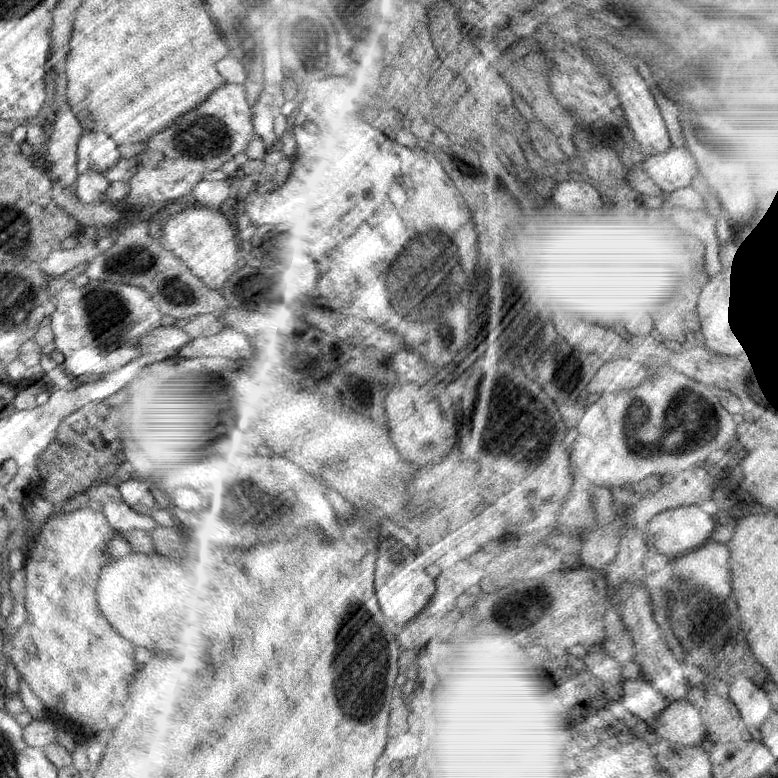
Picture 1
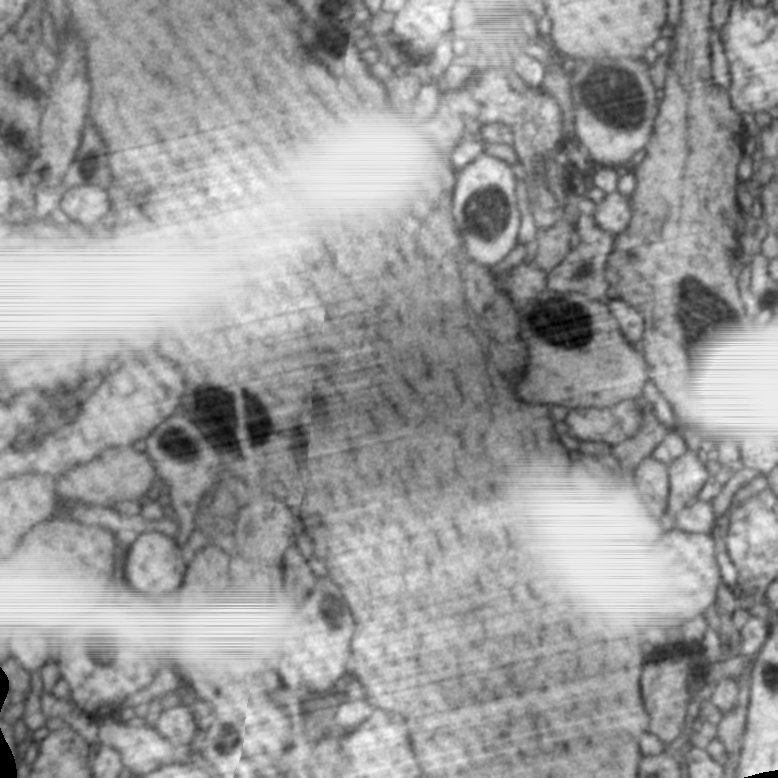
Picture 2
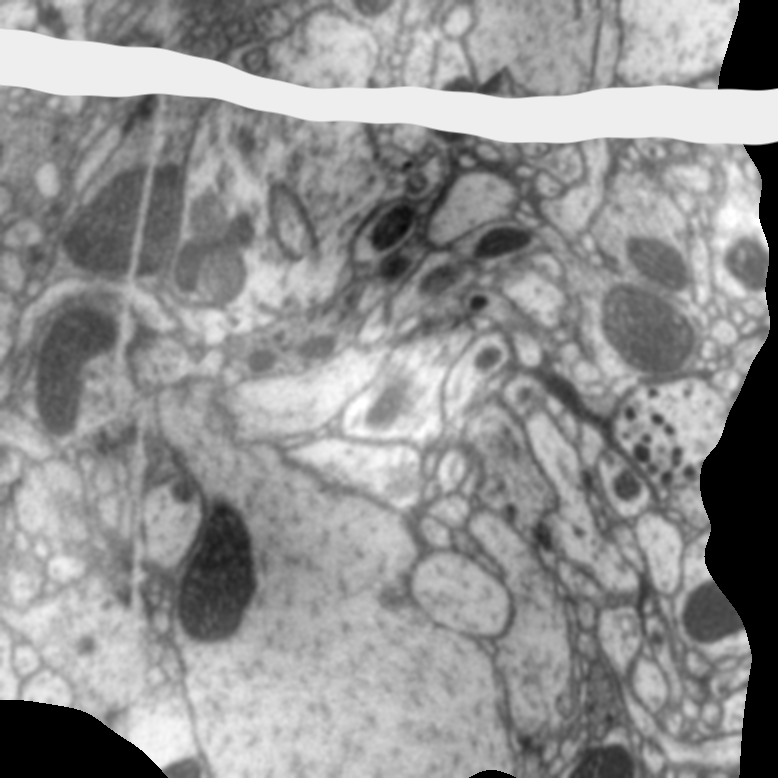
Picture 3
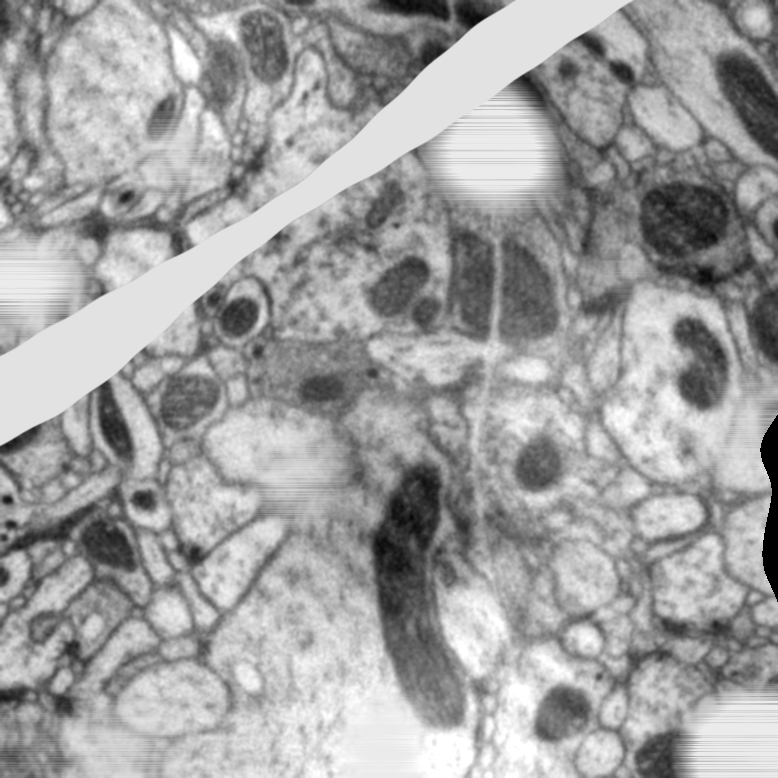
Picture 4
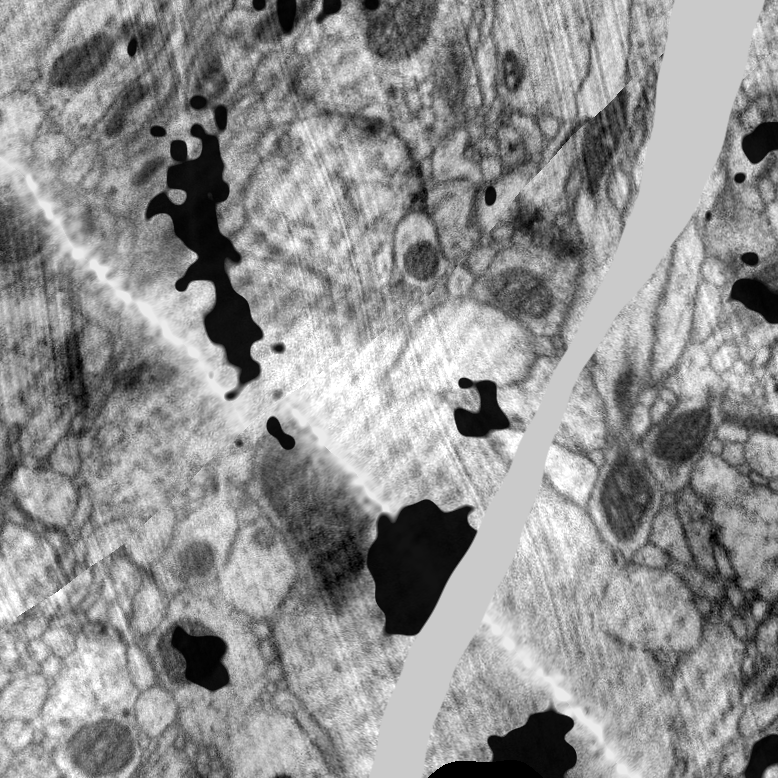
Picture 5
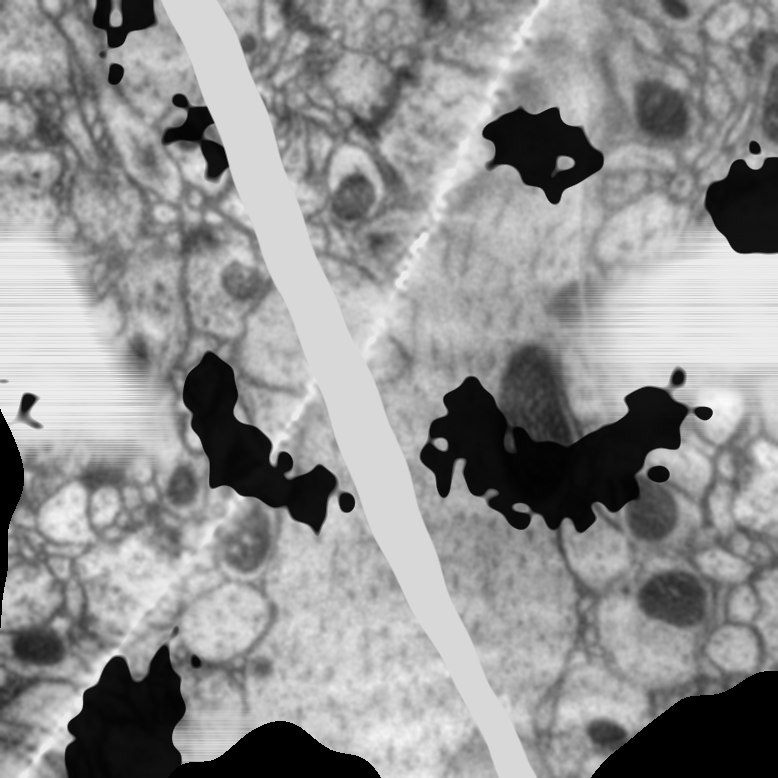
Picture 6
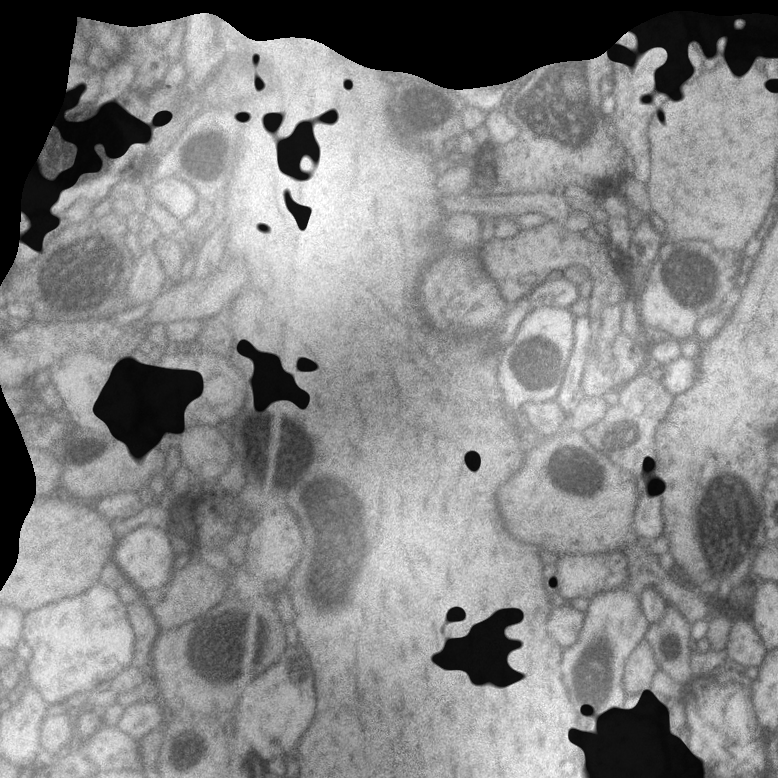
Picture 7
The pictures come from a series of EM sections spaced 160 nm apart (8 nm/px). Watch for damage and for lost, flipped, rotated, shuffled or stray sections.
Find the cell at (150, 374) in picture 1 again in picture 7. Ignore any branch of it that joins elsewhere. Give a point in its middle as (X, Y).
(580, 575)

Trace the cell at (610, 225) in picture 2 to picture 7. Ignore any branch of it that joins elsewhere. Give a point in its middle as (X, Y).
(679, 377)

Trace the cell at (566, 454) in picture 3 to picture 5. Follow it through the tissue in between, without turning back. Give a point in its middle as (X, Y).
(768, 539)

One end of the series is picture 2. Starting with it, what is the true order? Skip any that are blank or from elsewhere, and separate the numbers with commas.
2, 7, 6, 5, 4, 3, 1

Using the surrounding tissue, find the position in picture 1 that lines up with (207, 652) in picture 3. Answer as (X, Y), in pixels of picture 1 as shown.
(360, 725)

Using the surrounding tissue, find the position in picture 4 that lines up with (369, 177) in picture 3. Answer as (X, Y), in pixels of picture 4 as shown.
(246, 208)

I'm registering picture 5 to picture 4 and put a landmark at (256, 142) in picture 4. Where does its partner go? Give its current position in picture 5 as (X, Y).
(400, 120)

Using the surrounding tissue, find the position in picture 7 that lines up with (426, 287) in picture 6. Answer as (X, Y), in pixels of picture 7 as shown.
(441, 444)

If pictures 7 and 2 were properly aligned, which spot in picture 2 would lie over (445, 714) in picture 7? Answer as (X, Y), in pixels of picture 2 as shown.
(482, 590)

